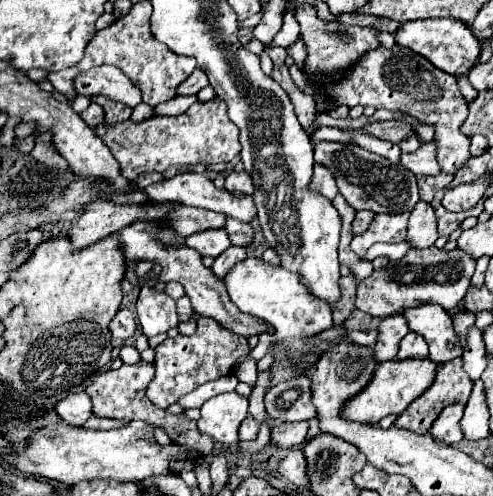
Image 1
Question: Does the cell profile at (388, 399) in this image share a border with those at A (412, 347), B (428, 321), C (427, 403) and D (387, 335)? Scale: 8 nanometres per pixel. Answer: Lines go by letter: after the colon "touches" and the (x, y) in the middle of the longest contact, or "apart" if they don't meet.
A: touches (412, 357)
B: touches (433, 360)
C: touches (421, 394)
D: touches (387, 360)

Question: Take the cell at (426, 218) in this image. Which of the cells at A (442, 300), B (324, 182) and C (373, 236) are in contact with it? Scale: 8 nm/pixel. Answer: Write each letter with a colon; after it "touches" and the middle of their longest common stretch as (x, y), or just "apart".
A: touches (423, 248)
B: apart
C: touches (406, 226)

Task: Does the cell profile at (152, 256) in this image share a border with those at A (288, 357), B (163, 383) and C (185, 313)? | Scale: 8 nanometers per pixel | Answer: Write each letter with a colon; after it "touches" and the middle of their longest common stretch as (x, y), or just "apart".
A: touches (233, 302)
B: touches (222, 325)
C: touches (191, 304)

